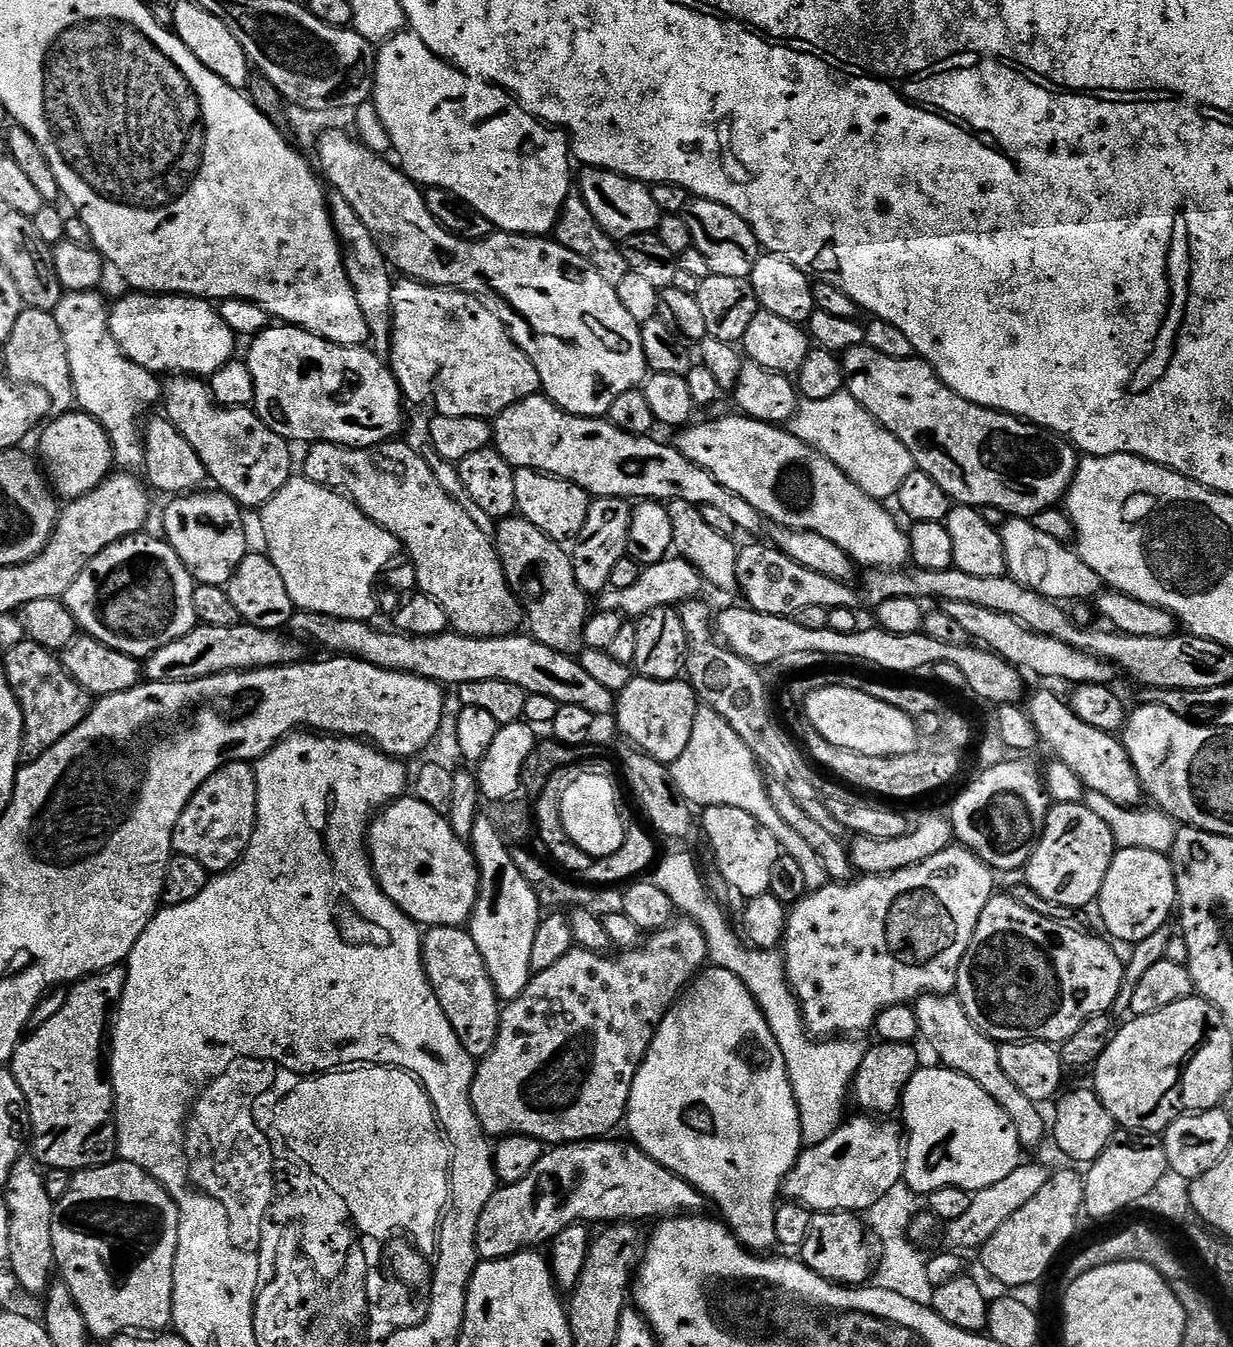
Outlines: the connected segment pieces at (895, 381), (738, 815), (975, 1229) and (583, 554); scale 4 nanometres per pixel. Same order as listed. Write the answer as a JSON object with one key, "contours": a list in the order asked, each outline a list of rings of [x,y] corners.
{"contours":[[[[861,346],[859,348],[851,348],[848,352],[843,353],[842,367],[844,369],[844,388],[846,391],[878,423],[886,430],[890,430],[890,434],[894,434],[894,438],[898,438],[898,442],[902,442],[902,446],[906,446],[906,450],[910,450],[913,465],[919,471],[925,472],[930,478],[934,478],[934,482],[938,482],[938,486],[942,486],[942,490],[946,490],[946,494],[952,497],[957,505],[975,506],[977,509],[997,507],[998,510],[1012,518],[1035,518],[1040,512],[1055,509],[1067,495],[1068,488],[1076,476],[1078,452],[1064,437],[1057,436],[1055,432],[1047,432],[1047,430],[1038,427],[1036,424],[1028,423],[1027,420],[1021,420],[1019,416],[1010,416],[1007,412],[996,412],[993,408],[983,408],[966,398],[962,398],[957,392],[950,390],[950,386],[946,386],[941,382],[934,368],[919,358],[895,360],[892,357],[887,357],[886,354],[879,353],[878,350]]],[[[710,806],[703,809],[704,832],[708,835],[708,844],[716,855],[716,864],[720,867],[720,876],[743,898],[765,895],[771,886],[773,867],[782,855],[780,843],[758,822],[750,818],[746,810],[734,806]]],[[[1021,1162],[1016,1165],[1014,1171],[1006,1174],[1006,1178],[1002,1178],[1002,1182],[994,1182],[994,1186],[986,1186],[982,1191],[975,1193],[966,1214],[958,1214],[958,1218],[947,1221],[948,1240],[953,1244],[949,1245],[956,1250],[979,1249],[981,1244],[985,1244],[995,1234],[998,1226],[1002,1226],[1002,1222],[1006,1222],[1018,1210],[1022,1210],[1022,1206],[1026,1206],[1026,1202],[1030,1202],[1030,1198],[1034,1198],[1034,1194],[1038,1194],[1042,1186],[1046,1186],[1049,1175],[1049,1169],[1044,1169],[1040,1164]]],[[[596,498],[591,501],[584,529],[575,537],[571,545],[573,548],[570,548],[574,578],[578,578],[578,586],[583,592],[600,594],[609,587],[608,579],[614,566],[618,561],[625,559],[628,551],[632,510],[633,505],[624,498]]]]}

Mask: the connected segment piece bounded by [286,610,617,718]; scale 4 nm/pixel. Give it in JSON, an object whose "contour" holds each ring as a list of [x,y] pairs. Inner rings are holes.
{"contour":[[[300,610],[286,628],[292,639],[313,640],[318,647],[328,651],[325,653],[365,660],[367,664],[391,672],[409,672],[441,686],[501,680],[518,686],[529,696],[549,696],[559,705],[582,706],[582,710],[590,710],[593,718],[611,717],[616,711],[617,693],[606,690],[606,686],[586,674],[579,659],[550,650],[550,646],[542,646],[542,642],[532,639],[531,635],[478,638],[449,630],[441,636],[407,636],[395,630],[375,632],[372,626],[362,620],[340,620],[337,616]]]}

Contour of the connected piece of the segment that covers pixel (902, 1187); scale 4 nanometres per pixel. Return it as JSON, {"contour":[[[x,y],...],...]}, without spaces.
{"contour":[[[901,1182],[892,1186],[878,1202],[877,1207],[868,1212],[869,1223],[872,1222],[878,1227],[875,1228],[874,1234],[883,1244],[881,1259],[876,1265],[872,1284],[875,1288],[890,1290],[891,1293],[899,1294],[902,1298],[909,1299],[910,1302],[930,1306],[933,1298],[933,1287],[938,1284],[945,1284],[946,1281],[953,1280],[955,1276],[961,1275],[962,1268],[960,1268],[959,1258],[956,1257],[959,1255],[952,1250],[938,1253],[927,1266],[925,1256],[914,1250],[912,1248],[914,1246],[908,1243],[907,1229],[911,1227],[912,1222],[921,1213],[921,1210],[921,1195]]]}

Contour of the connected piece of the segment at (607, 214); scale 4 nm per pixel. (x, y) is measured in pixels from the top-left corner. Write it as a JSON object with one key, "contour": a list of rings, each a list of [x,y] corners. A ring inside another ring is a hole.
{"contour":[[[585,167],[583,171],[578,176],[578,194],[607,236],[623,238],[630,234],[646,234],[659,229],[662,213],[658,202],[654,202],[649,185],[631,180],[628,176],[619,176],[617,172],[608,172],[605,168]]]}

